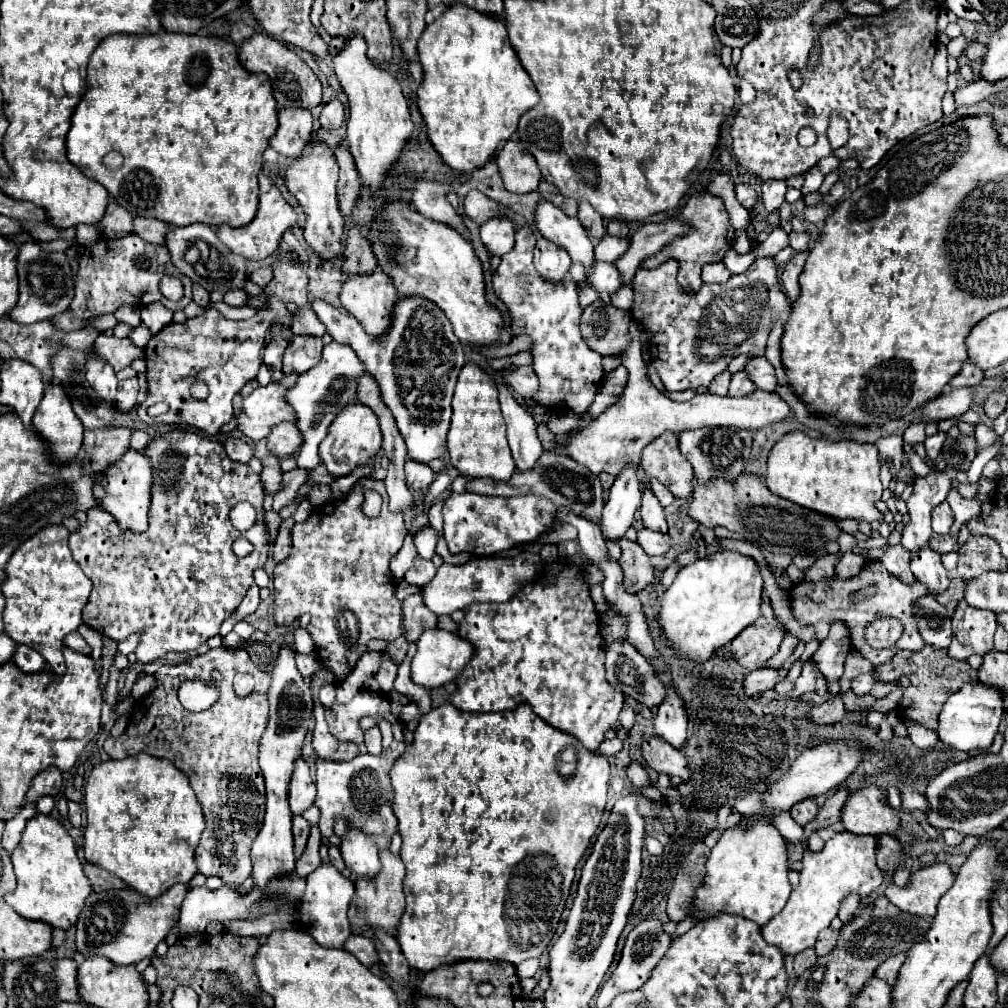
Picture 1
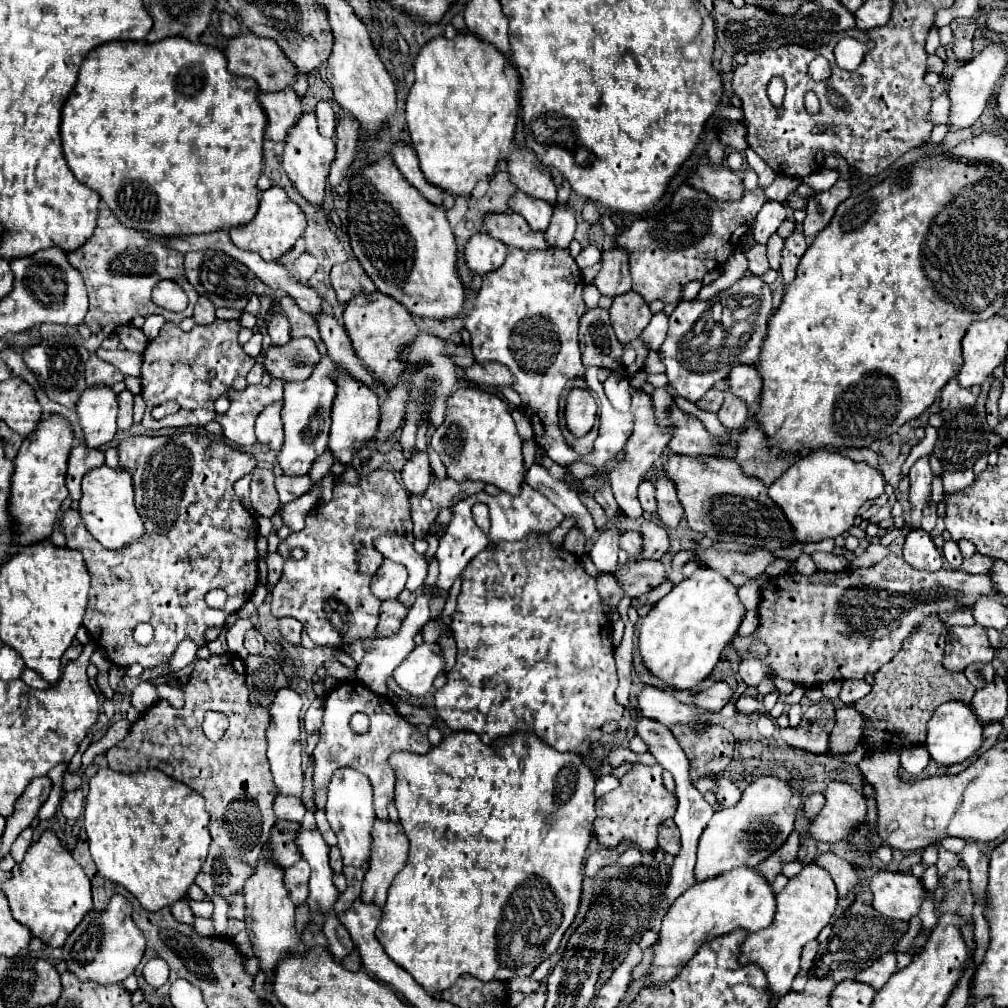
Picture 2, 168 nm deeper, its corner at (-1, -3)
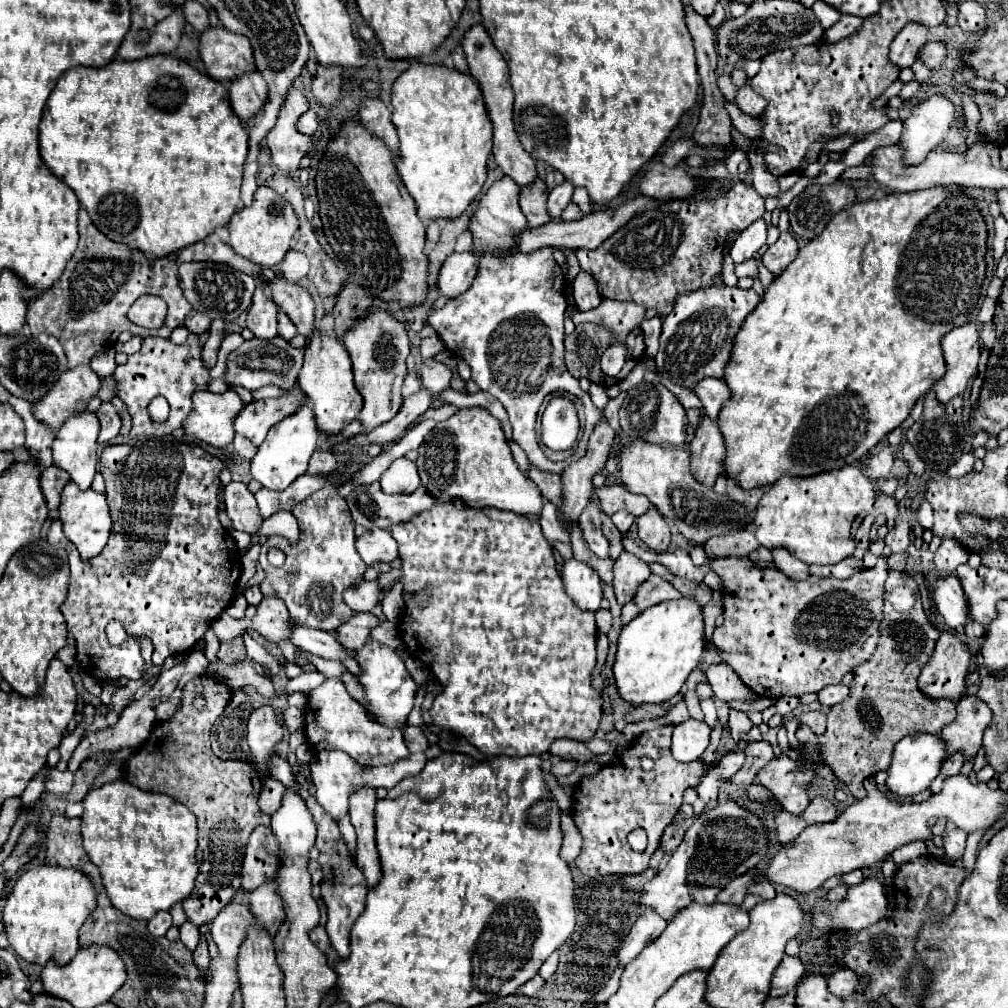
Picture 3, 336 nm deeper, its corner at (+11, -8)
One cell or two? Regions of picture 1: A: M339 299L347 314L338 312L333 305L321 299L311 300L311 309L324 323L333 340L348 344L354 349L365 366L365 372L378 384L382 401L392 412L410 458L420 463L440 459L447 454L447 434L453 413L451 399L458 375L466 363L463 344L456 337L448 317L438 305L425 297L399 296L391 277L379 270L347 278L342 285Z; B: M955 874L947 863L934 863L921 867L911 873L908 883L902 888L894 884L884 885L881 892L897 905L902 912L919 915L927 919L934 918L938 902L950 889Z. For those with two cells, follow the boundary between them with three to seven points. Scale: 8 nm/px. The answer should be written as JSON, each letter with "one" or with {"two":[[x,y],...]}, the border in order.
{"A":{"two":[[399,296],[393,303],[388,330],[378,337],[370,335],[352,315],[347,314]]},"B":"one"}

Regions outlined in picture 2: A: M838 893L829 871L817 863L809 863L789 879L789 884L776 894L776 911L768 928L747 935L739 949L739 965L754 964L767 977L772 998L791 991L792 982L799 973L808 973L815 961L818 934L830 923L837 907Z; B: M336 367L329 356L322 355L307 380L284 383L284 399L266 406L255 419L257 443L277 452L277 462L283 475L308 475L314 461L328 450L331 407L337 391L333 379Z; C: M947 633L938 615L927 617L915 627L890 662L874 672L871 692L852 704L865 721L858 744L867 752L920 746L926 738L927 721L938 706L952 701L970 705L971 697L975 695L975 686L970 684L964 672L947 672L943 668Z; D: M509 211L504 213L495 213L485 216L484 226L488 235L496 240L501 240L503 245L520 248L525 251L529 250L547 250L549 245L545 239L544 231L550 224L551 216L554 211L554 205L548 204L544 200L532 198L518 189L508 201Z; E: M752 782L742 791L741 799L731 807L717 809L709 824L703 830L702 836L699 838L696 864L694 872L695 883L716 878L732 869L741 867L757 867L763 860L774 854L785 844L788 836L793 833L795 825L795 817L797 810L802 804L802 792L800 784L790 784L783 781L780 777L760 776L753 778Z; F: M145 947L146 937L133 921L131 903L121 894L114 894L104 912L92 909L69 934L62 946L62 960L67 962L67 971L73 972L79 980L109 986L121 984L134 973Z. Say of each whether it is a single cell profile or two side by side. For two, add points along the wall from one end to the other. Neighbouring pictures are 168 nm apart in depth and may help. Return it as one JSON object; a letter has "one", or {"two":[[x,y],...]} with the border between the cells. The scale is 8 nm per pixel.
{"A":{"two":[[815,940],[809,940],[802,947],[799,960],[800,972]]},"B":{"two":[[284,399],[280,412],[283,425],[283,440],[278,452]]},"C":"one","D":{"two":[[509,211],[518,213],[532,229],[543,231]]},"E":"one","F":"one"}

